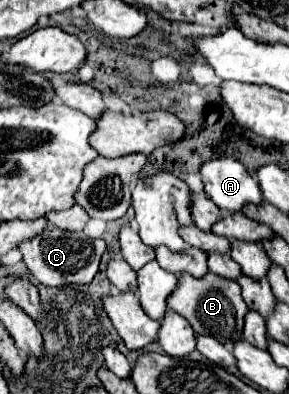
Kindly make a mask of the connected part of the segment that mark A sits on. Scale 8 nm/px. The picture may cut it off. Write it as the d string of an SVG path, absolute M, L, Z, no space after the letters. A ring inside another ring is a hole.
M212 158L200 166L206 194L222 212L238 212L244 204L260 204L258 180L234 158Z

